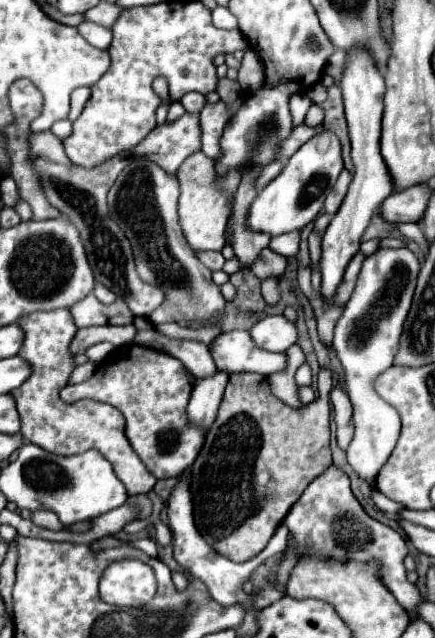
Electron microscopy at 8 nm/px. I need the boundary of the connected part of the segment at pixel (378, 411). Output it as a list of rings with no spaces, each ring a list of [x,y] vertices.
[[[385,248],[367,256],[357,288],[335,326],[333,348],[345,370],[345,386],[353,404],[355,422],[355,436],[347,448],[347,460],[363,480],[371,482],[375,482],[377,472],[393,452],[401,430],[397,410],[379,398],[373,384],[381,372],[393,366],[419,268],[417,256],[407,248]]]

